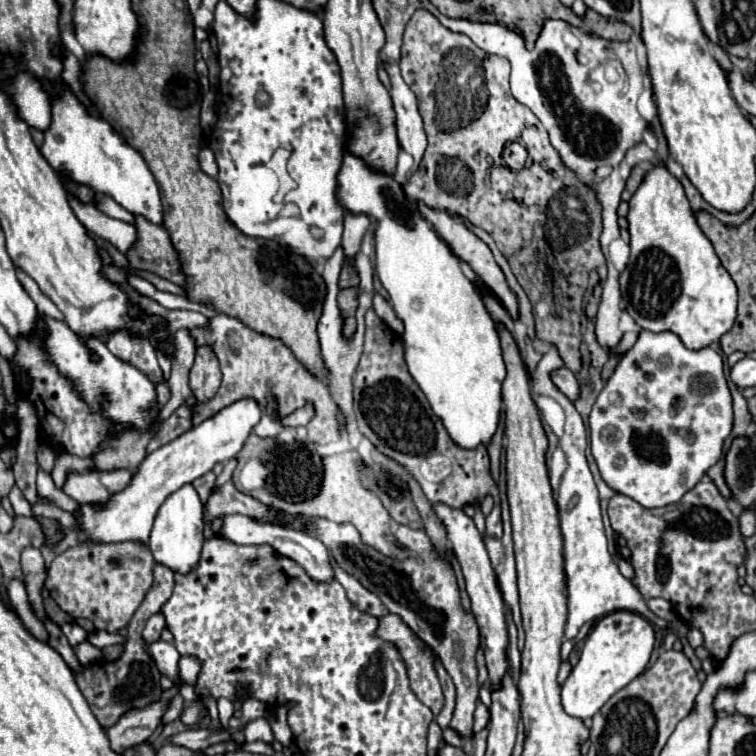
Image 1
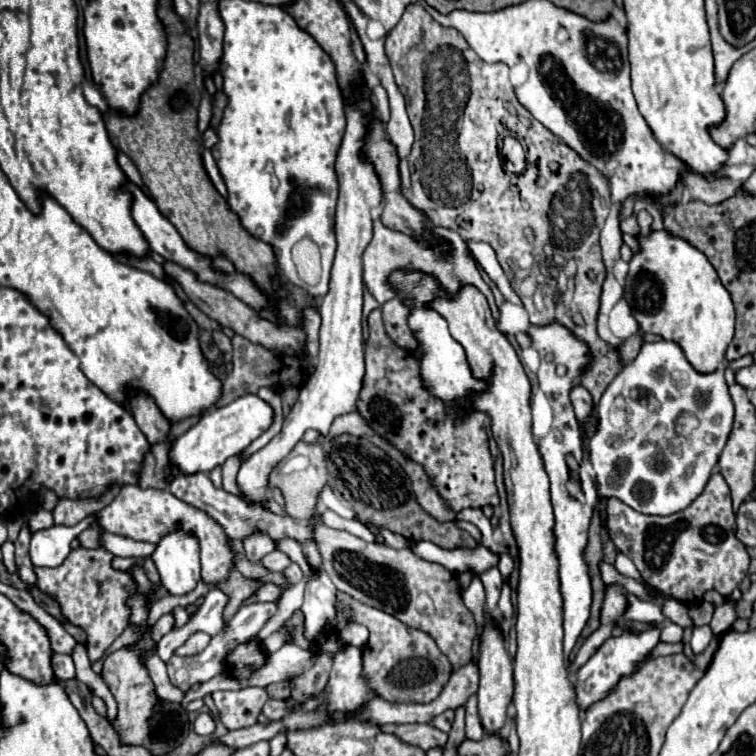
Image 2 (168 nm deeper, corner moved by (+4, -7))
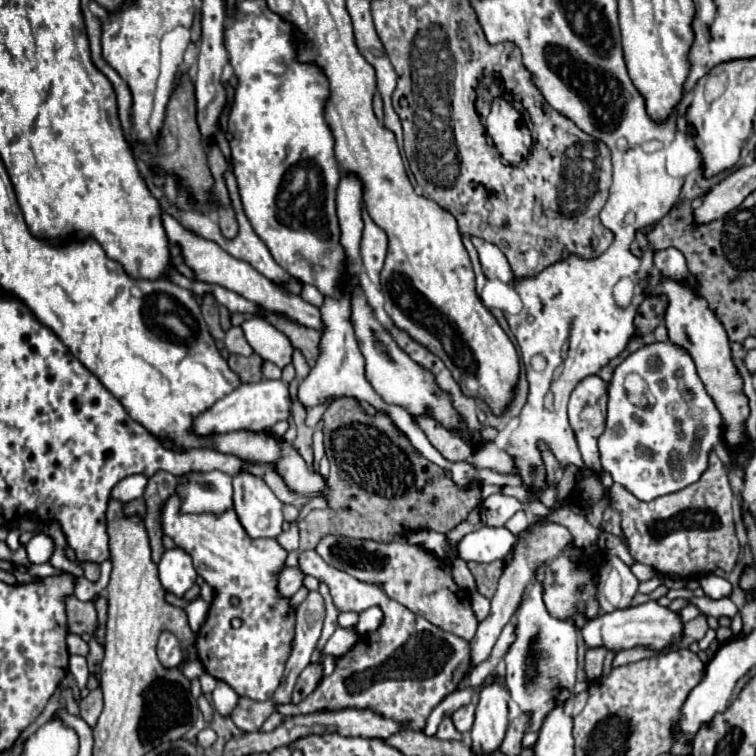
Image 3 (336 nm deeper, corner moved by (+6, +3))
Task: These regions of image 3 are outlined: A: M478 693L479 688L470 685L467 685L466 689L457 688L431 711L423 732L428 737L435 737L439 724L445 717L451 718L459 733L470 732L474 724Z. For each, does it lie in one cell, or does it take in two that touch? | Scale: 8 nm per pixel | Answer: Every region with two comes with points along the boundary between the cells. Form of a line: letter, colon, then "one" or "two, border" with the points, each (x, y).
A: two, border (476, 700), (461, 705), (450, 717)

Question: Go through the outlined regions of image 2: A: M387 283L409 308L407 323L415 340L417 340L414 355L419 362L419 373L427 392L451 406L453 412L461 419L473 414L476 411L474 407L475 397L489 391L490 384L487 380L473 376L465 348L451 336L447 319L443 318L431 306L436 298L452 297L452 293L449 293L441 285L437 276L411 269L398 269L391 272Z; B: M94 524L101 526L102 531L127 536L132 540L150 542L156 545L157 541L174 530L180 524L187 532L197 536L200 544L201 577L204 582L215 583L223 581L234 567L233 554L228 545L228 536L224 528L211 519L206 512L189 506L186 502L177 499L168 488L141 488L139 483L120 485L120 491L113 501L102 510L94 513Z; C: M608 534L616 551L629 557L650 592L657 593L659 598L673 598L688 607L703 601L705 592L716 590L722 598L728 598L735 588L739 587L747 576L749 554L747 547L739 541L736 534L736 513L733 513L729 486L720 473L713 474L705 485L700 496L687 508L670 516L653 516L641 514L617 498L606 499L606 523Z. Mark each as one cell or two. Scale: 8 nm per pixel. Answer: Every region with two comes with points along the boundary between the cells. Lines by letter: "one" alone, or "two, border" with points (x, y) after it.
A: one
B: one
C: one

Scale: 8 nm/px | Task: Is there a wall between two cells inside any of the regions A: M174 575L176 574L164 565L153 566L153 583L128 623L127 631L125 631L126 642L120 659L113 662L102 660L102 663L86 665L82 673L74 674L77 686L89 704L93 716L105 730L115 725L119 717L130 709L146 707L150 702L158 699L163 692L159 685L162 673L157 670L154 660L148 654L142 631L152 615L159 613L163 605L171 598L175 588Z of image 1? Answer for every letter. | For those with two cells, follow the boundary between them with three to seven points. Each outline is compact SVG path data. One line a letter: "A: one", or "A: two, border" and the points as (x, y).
A: one

